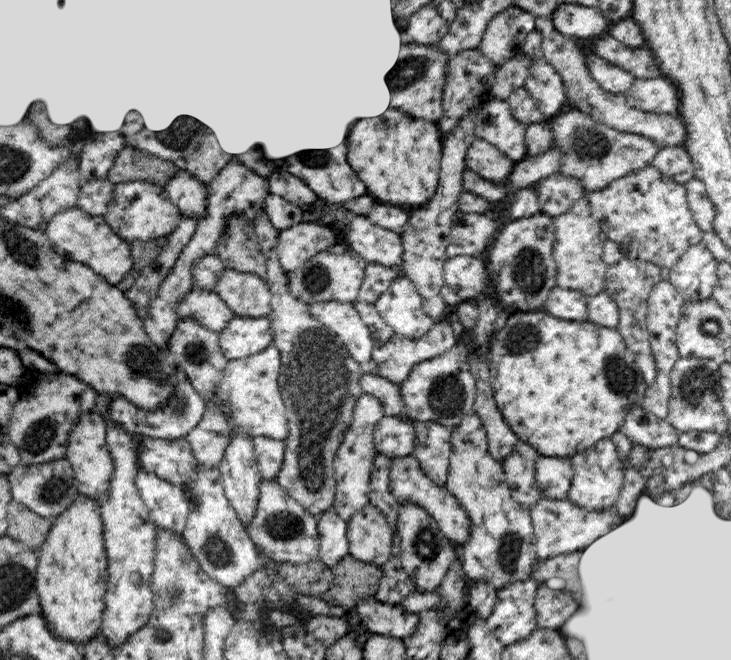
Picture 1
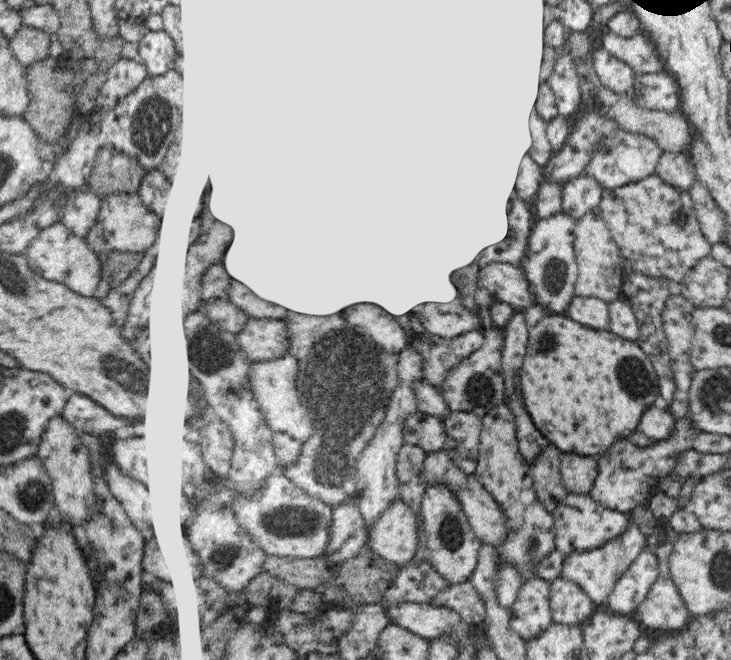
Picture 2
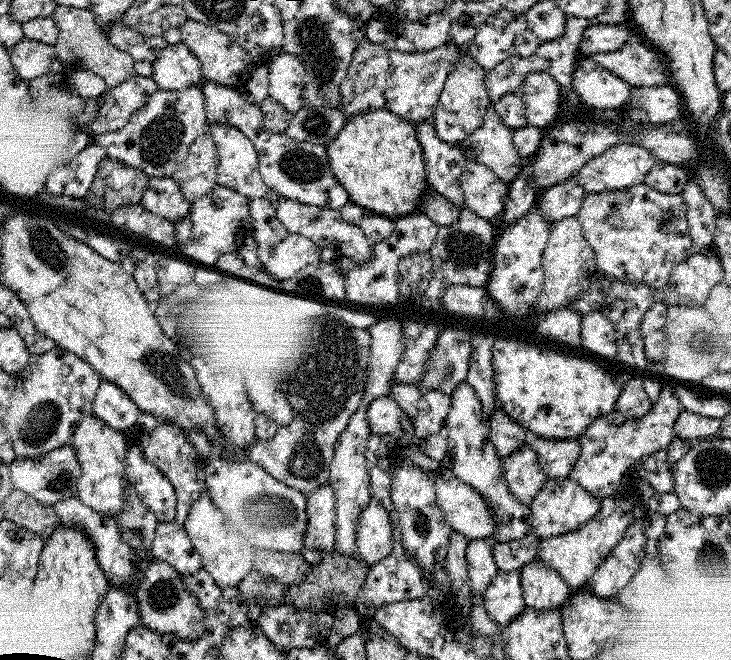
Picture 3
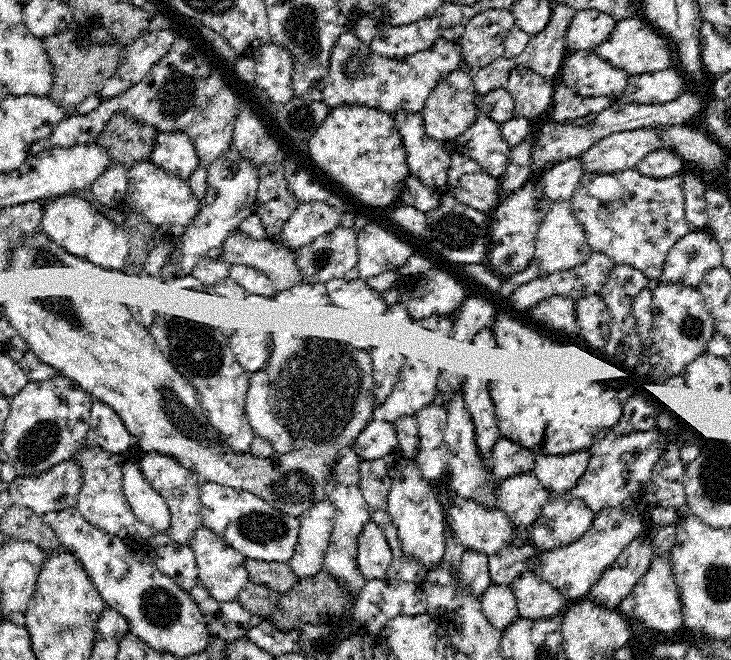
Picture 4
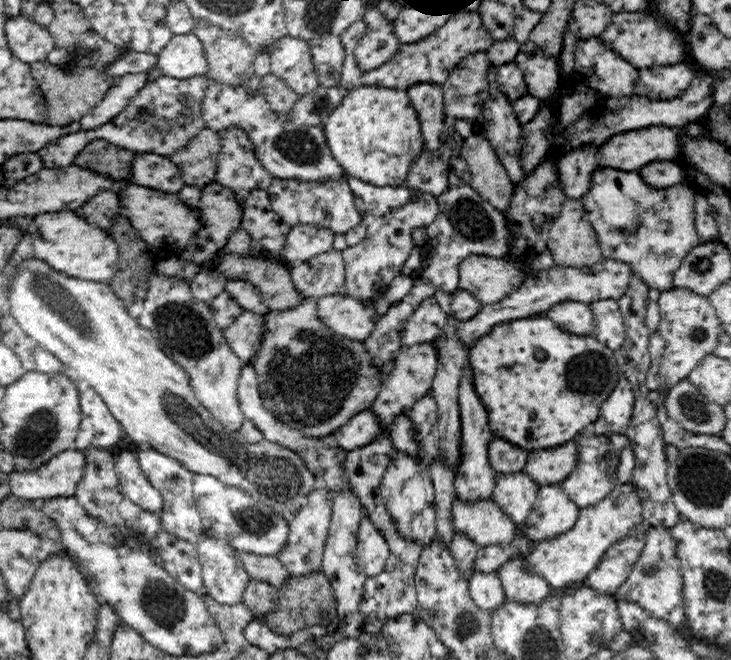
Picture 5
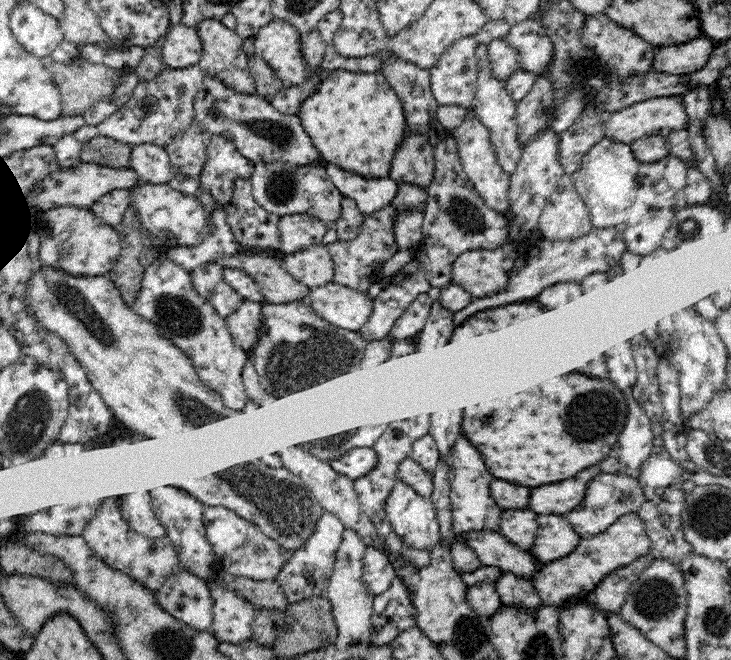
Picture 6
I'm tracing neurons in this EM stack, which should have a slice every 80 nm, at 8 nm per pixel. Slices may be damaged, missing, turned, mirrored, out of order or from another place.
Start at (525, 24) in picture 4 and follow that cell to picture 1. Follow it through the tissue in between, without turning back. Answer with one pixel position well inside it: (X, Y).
(579, 22)

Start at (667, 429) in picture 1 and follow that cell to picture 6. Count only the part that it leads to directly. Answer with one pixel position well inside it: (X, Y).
(635, 446)

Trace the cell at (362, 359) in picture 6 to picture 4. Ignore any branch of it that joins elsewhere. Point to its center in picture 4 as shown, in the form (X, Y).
(326, 395)

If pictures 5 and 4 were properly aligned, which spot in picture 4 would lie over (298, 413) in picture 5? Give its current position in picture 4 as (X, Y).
(306, 425)

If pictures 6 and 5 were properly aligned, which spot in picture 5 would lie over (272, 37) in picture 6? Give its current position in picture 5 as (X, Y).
(284, 49)

